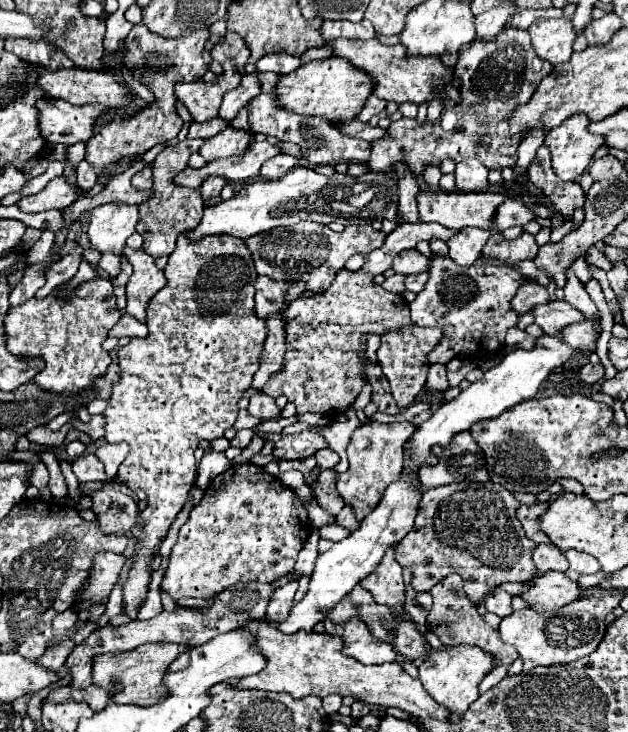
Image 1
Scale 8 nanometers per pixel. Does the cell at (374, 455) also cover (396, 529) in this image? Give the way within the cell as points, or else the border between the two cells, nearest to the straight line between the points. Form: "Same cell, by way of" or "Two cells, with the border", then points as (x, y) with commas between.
Two cells, with the border (364, 518), (375, 509), (375, 506), (382, 499), (387, 486), (391, 482), (395, 482), (404, 469)

